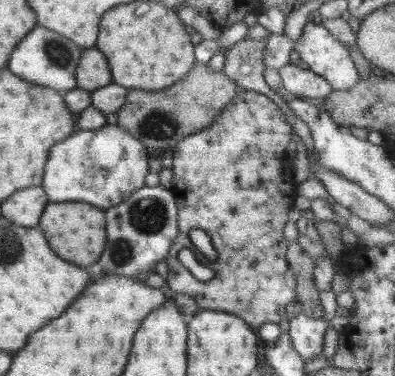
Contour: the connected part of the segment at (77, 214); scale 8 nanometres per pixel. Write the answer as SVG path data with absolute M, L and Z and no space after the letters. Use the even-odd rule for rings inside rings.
M52 203L52 205L46 205L44 219L40 219L38 227L44 231L44 237L48 239L50 249L70 263L92 265L104 251L106 219L104 219L104 213L96 207L92 207L90 203ZM58 227L60 227L60 241L58 241Z

